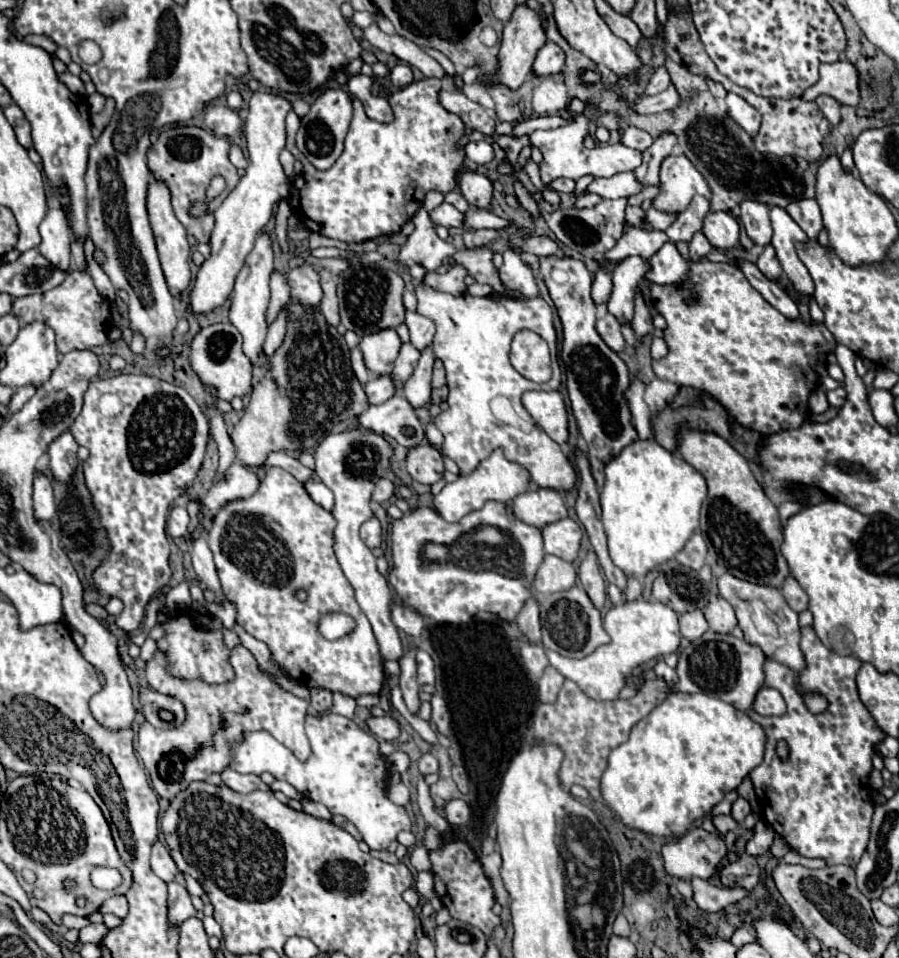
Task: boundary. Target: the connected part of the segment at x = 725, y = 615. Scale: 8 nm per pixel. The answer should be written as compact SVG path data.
M717 596L709 602L709 606L703 610L705 614L705 620L709 622L709 628L713 632L719 632L719 634L729 634L735 626L737 626L737 618L735 618L735 612L731 608L731 604Z

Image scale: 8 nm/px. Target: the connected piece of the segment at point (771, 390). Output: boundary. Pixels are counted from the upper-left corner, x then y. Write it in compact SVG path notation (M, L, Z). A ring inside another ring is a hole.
M711 260L691 262L689 276L683 284L651 284L649 290L653 306L667 320L665 342L669 346L669 352L665 358L653 360L653 372L659 380L709 392L729 410L729 414L741 426L763 434L775 434L779 430L789 430L803 424L803 414L807 412L807 396L817 386L817 374L813 366L825 362L827 350L835 348L835 338L823 324L805 324L803 318L787 320L779 310L763 300L763 296L747 282L737 266Z

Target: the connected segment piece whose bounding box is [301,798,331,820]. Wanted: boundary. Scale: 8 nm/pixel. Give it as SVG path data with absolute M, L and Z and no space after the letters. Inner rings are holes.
M303 798L303 800L301 800L301 804L303 804L303 810L305 810L307 814L311 814L311 816L315 816L315 818L331 820L331 814L329 814L329 810L327 810L323 804L313 802L313 800L309 800L309 798Z

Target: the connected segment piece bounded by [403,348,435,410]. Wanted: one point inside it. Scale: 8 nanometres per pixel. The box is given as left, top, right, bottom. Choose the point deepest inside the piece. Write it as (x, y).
(417, 391)

